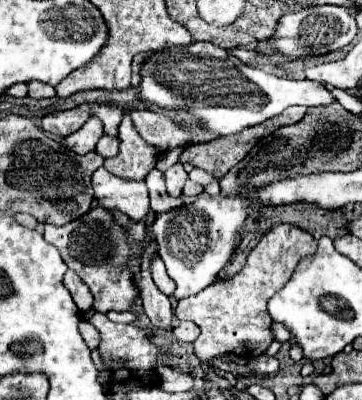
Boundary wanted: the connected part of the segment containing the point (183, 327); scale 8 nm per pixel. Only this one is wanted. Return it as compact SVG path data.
M183 321L183 323L179 323L179 327L173 329L173 335L175 335L177 341L193 343L199 337L199 327L195 323L191 323L191 321Z

